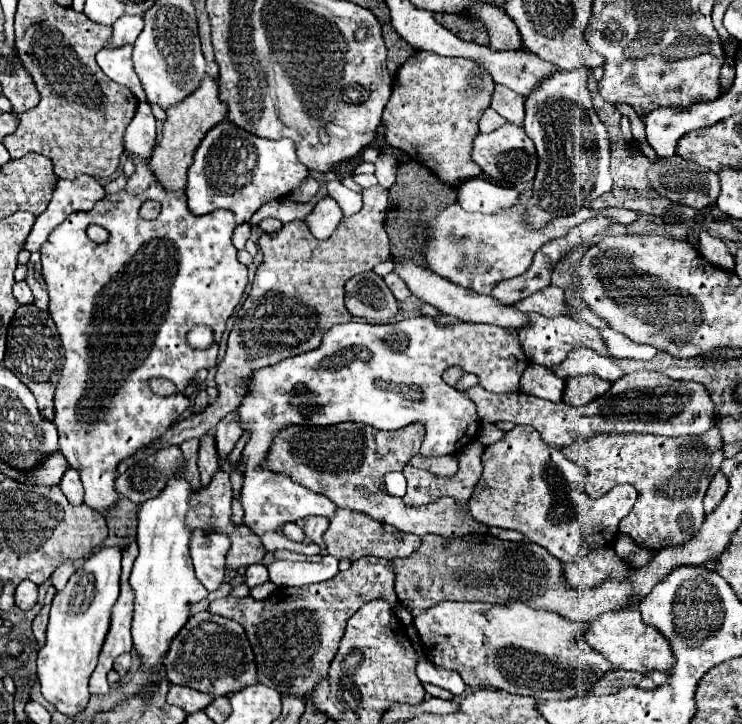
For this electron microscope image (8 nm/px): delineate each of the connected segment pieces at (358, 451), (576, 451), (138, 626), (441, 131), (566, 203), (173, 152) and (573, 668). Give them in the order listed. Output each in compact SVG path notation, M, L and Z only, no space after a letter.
M342 422L334 426L286 426L276 432L272 446L262 462L264 470L274 470L290 476L304 488L328 496L338 508L348 508L354 512L364 512L372 520L390 524L402 532L412 532L418 536L440 534L440 536L464 536L472 532L488 532L488 528L472 516L464 516L456 510L452 498L438 498L434 504L424 504L422 508L410 508L402 498L388 496L384 492L384 474L402 470L412 456L418 454L424 438L422 424L410 424L402 430L384 432L368 424Z
M710 428L702 436L680 438L604 432L594 438L578 438L572 446L562 448L562 454L586 470L586 494L590 498L604 496L616 484L632 484L638 490L638 500L622 520L620 532L632 536L640 546L658 550L684 544L700 530L706 518L702 498L726 458L718 428Z
M188 470L174 472L166 488L152 500L146 500L138 512L138 548L140 554L134 560L130 574L130 584L136 592L134 620L132 620L132 640L134 648L142 656L142 666L152 668L158 664L160 656L168 652L170 640L188 620L188 606L207 597L207 589L196 580L194 566L190 558L190 538L192 532L186 526L186 512L192 496L192 484L188 480Z
M416 52L396 72L392 96L384 108L386 140L428 166L448 188L480 174L472 162L472 140L478 134L478 120L490 106L494 80L466 58Z
M588 68L578 70L558 70L556 76L552 74L548 80L540 84L538 90L534 90L526 98L526 120L524 130L532 138L536 152L538 152L538 172L534 178L534 196L528 202L528 214L532 216L530 222L540 226L546 224L554 216L566 216L576 212L578 208L588 206L594 198L602 196L612 188L612 174L608 168L610 160L610 134L606 126L600 122L598 114L592 108L590 92L586 84Z
M208 74L204 76L204 82L200 82L200 88L196 88L196 92L192 92L192 96L184 98L180 104L174 104L172 108L166 108L162 138L156 144L152 158L150 158L150 168L154 170L156 180L164 188L168 188L168 190L186 188L186 170L192 162L194 150L198 148L204 134L226 118L226 112L228 112L228 106L218 98L218 80Z
M512 600L506 604L482 604L482 602L440 602L420 616L414 616L414 626L424 644L424 652L430 662L442 668L456 670L468 686L498 688L510 694L566 700L572 696L586 696L590 686L600 680L612 664L598 652L588 648L580 634L586 630L586 622L570 622L554 612L534 610L524 602Z

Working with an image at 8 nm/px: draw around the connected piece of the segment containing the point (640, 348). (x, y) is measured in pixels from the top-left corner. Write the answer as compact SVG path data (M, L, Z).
M604 328L600 330L604 336L604 344L610 352L612 358L634 358L634 360L648 360L652 358L658 350L654 346L644 346L644 344L636 344L632 340L628 340L628 336L612 330L612 328Z

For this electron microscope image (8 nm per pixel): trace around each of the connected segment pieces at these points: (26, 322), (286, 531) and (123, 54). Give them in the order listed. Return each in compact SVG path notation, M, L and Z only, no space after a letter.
M34 304L18 306L10 328L8 328L8 342L6 342L6 358L4 366L8 366L34 394L38 400L38 408L44 418L54 418L54 388L64 364L64 348L60 344L60 336L56 332L54 320L50 318L48 310L40 310Z
M294 522L282 526L282 534L288 536L290 540L294 540L294 542L302 542L304 540L304 530L298 524L294 524Z
M122 46L114 50L102 49L96 55L98 66L118 84L130 88L140 102L146 102L146 94L132 66L132 46Z

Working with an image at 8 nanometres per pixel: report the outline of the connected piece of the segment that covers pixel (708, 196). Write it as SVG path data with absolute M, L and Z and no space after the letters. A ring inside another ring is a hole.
M678 154L670 156L670 158L656 158L652 160L648 172L646 172L648 184L652 190L656 190L656 194L668 198L670 202L676 204L684 204L684 206L692 206L698 210L704 210L708 206L712 206L718 198L720 192L720 184L718 184L718 176L708 170L708 168L700 168L698 164L692 164L684 158L680 158Z

